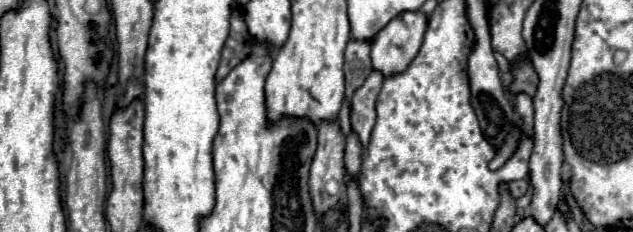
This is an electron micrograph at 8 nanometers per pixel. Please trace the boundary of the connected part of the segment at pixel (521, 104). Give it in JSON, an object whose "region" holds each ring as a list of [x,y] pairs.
{"region":[[[516,94],[514,98],[514,108],[516,112],[522,116],[524,120],[524,130],[528,136],[532,136],[532,118],[534,118],[534,110],[532,110],[532,98],[528,94]]]}

